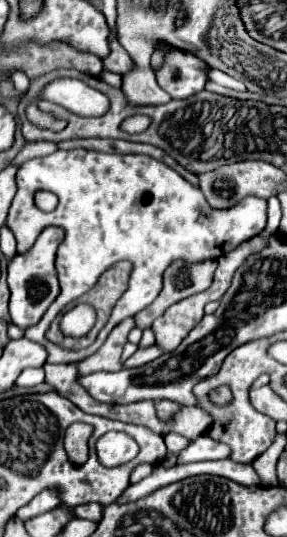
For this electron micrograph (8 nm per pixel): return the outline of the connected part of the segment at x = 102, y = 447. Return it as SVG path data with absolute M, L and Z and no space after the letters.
M103 434L97 440L97 456L105 466L119 466L137 456L139 446L127 434Z

